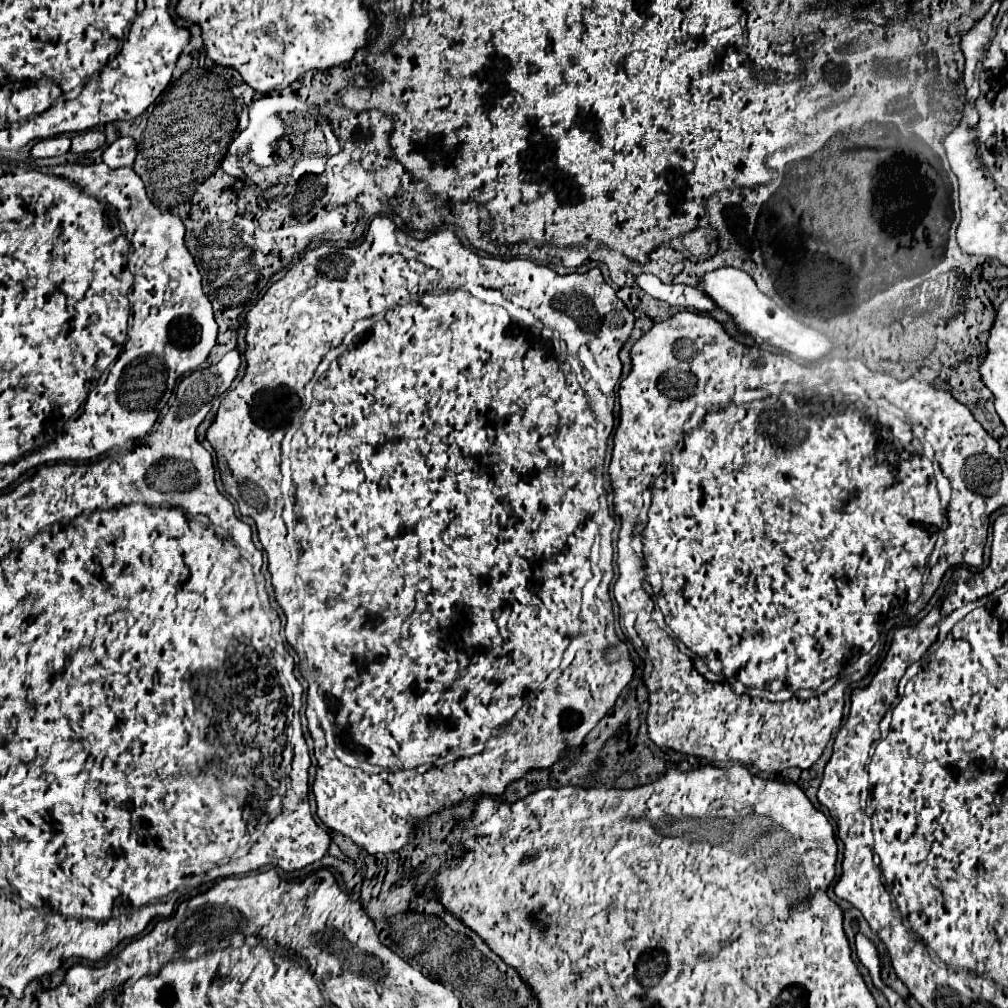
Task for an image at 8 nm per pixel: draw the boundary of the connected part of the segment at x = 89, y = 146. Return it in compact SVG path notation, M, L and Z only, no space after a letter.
M89 130L73 136L71 152L89 152L89 150L101 148L103 144L105 144L105 134L99 130Z

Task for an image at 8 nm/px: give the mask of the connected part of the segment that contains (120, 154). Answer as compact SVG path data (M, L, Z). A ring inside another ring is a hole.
M119 138L119 140L115 140L115 142L103 152L103 162L105 162L109 168L133 166L135 156L137 156L135 140L133 140L133 138Z

